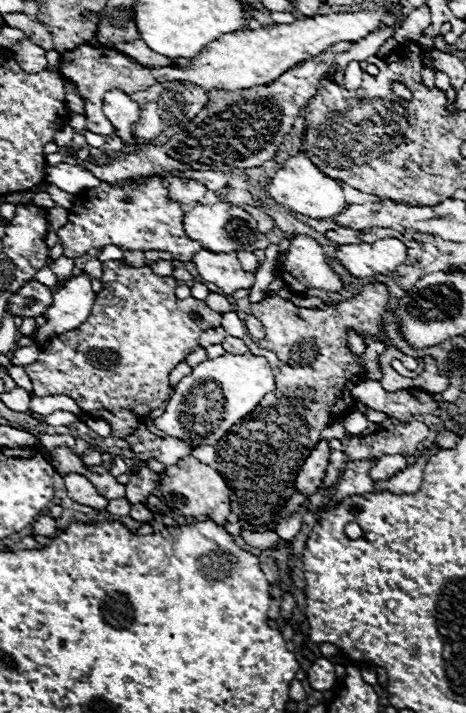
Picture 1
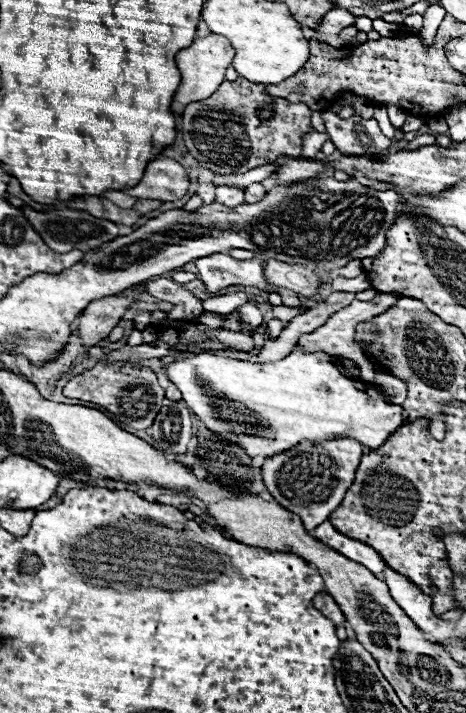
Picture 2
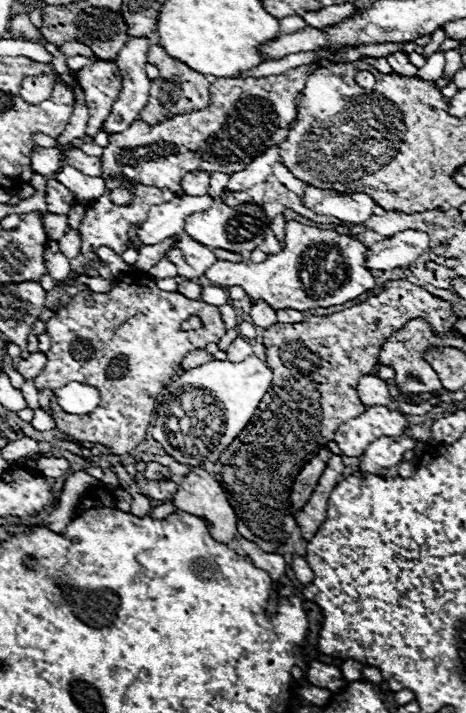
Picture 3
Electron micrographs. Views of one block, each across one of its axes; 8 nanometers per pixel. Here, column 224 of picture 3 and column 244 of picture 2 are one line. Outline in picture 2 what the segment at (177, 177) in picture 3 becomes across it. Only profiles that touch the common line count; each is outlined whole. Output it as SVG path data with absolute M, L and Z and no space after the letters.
M244 78L234 82L224 80L220 88L206 100L192 102L182 114L182 134L188 152L200 162L200 166L214 170L218 174L242 174L256 166L276 162L280 156L296 158L302 150L302 136L312 130L310 108L306 104L292 104L288 100L272 100L266 94L264 84L252 84Z

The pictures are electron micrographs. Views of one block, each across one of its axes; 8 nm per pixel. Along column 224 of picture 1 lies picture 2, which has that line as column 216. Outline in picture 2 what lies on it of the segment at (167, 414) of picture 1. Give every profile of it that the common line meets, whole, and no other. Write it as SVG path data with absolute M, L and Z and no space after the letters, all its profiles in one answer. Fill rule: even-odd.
M294 350L290 356L278 362L248 362L234 360L222 354L200 352L194 358L176 360L164 370L170 382L182 392L182 398L186 400L188 408L206 424L206 428L210 428L222 438L232 436L232 442L240 444L252 458L274 456L276 452L284 452L296 446L300 440L330 438L354 438L374 450L384 444L386 439L402 426L404 420L402 406L388 404L384 396L378 394L368 382L350 380L342 376L334 366L332 356L328 356L326 352L306 354L302 350ZM216 396L224 396L224 400L236 400L236 404L240 404L240 412L248 412L248 416L252 416L252 432L236 432L236 428L232 428L232 420L220 420L220 416L216 416L216 404L212 404Z

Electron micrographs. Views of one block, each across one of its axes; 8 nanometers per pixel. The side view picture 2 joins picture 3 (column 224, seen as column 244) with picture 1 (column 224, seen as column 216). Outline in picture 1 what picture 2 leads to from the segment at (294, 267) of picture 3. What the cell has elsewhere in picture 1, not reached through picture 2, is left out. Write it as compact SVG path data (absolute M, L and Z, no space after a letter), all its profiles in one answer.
M208 250L198 252L192 260L204 282L212 282L222 288L226 294L232 294L242 288L252 288L256 272L246 272L240 268L240 262L234 254L214 254Z

